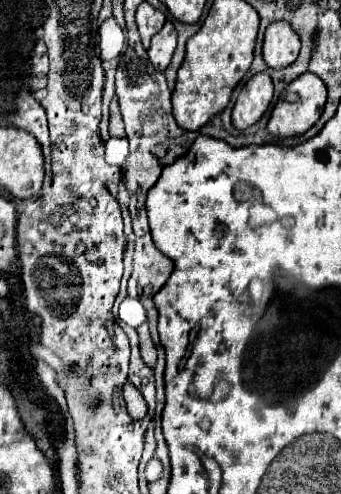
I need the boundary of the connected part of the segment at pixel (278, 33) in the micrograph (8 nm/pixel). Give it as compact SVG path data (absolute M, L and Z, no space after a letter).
M274 22L264 34L264 60L270 68L284 68L296 60L300 38L288 22Z

